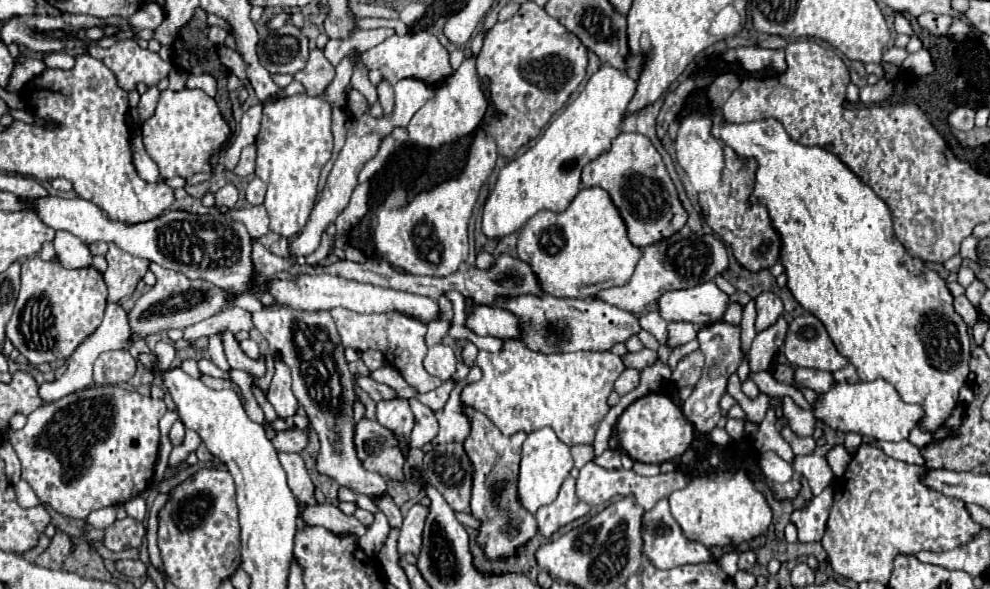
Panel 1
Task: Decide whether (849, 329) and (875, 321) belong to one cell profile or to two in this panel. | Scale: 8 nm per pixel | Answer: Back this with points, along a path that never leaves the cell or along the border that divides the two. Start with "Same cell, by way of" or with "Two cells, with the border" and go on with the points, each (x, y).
Same cell, by way of (862, 310)

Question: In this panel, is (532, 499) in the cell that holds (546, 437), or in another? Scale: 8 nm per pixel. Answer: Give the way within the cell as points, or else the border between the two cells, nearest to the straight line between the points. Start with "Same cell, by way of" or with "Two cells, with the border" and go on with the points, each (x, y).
Same cell, by way of (537, 468)

